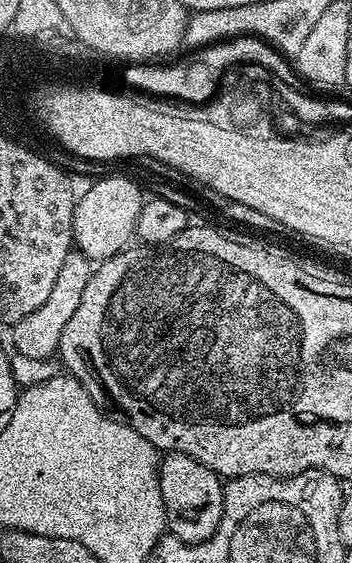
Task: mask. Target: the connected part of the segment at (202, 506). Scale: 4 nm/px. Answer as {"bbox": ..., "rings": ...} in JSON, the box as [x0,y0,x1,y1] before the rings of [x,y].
{"bbox":[158,453,224,542],"rings":[[[167,453],[158,468],[160,496],[164,496],[166,529],[185,542],[206,542],[216,532],[224,516],[224,482],[192,456]]]}

